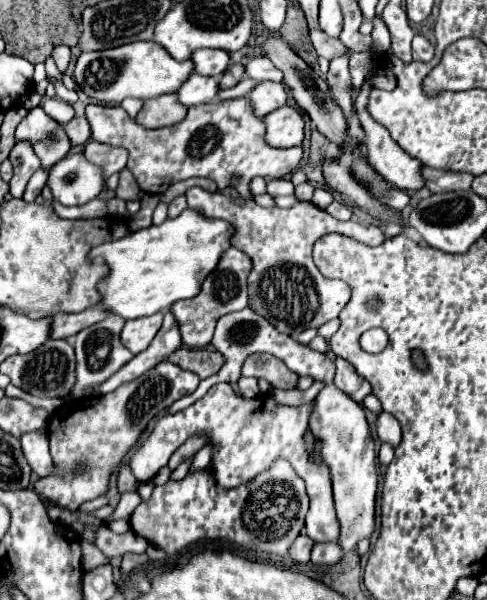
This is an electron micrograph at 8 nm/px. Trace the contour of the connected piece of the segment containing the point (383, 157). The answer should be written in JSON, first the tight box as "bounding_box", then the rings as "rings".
{"bounding_box":[354,81,424,191],"rings":[[[364,81],[362,87],[360,87],[358,97],[354,99],[354,111],[356,111],[358,119],[360,119],[360,125],[362,125],[364,133],[366,133],[366,137],[364,137],[364,145],[366,145],[368,163],[370,163],[370,167],[372,167],[374,171],[378,171],[386,181],[390,181],[390,183],[392,183],[394,187],[398,187],[398,189],[404,189],[404,191],[416,191],[416,189],[422,189],[422,187],[424,187],[424,179],[422,179],[422,173],[420,173],[422,163],[420,163],[418,159],[410,157],[404,149],[400,149],[400,147],[394,143],[394,139],[390,137],[388,129],[382,127],[380,123],[376,123],[376,121],[368,115],[366,105],[368,105],[368,97],[370,97],[370,91],[372,91],[372,89],[374,89],[374,85],[368,83],[368,81]]]}

